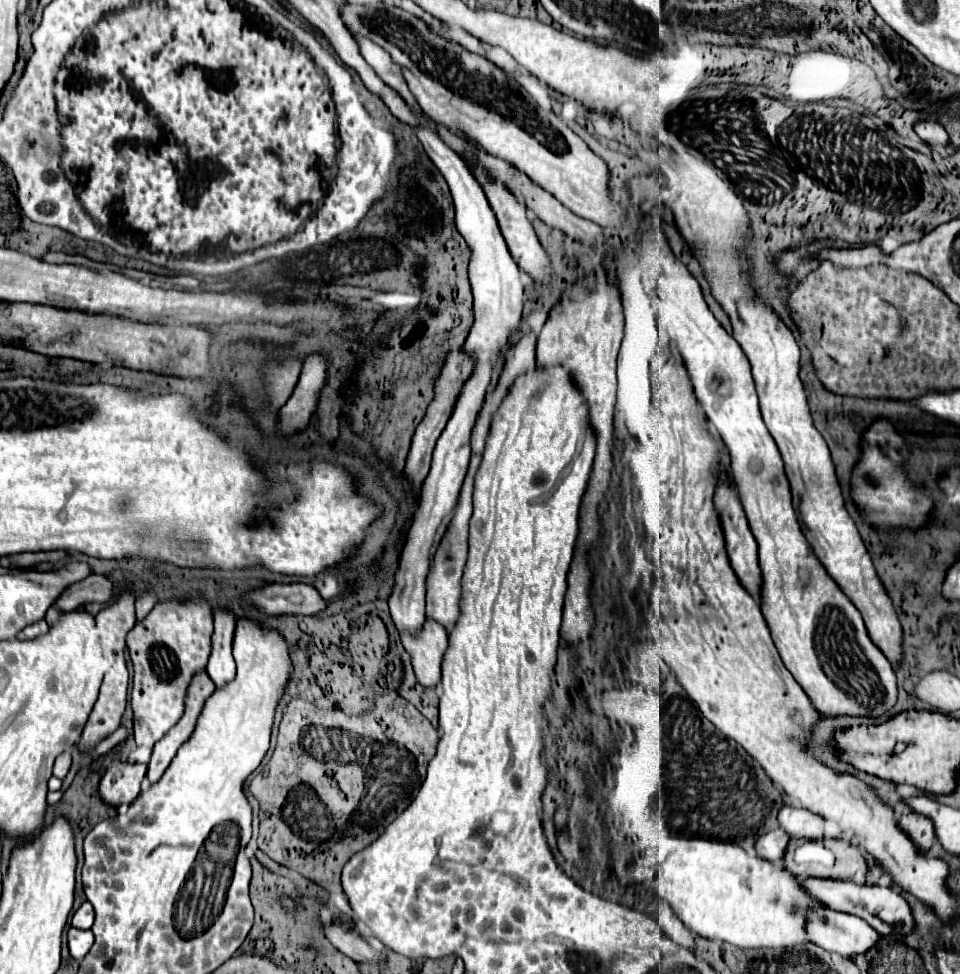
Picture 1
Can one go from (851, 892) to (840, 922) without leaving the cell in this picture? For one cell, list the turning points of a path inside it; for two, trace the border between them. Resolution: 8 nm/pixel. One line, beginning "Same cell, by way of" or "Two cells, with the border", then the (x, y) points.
Two cells, with the border (825, 906), (834, 911), (851, 913), (861, 917), (870, 927), (873, 927), (883, 936)

